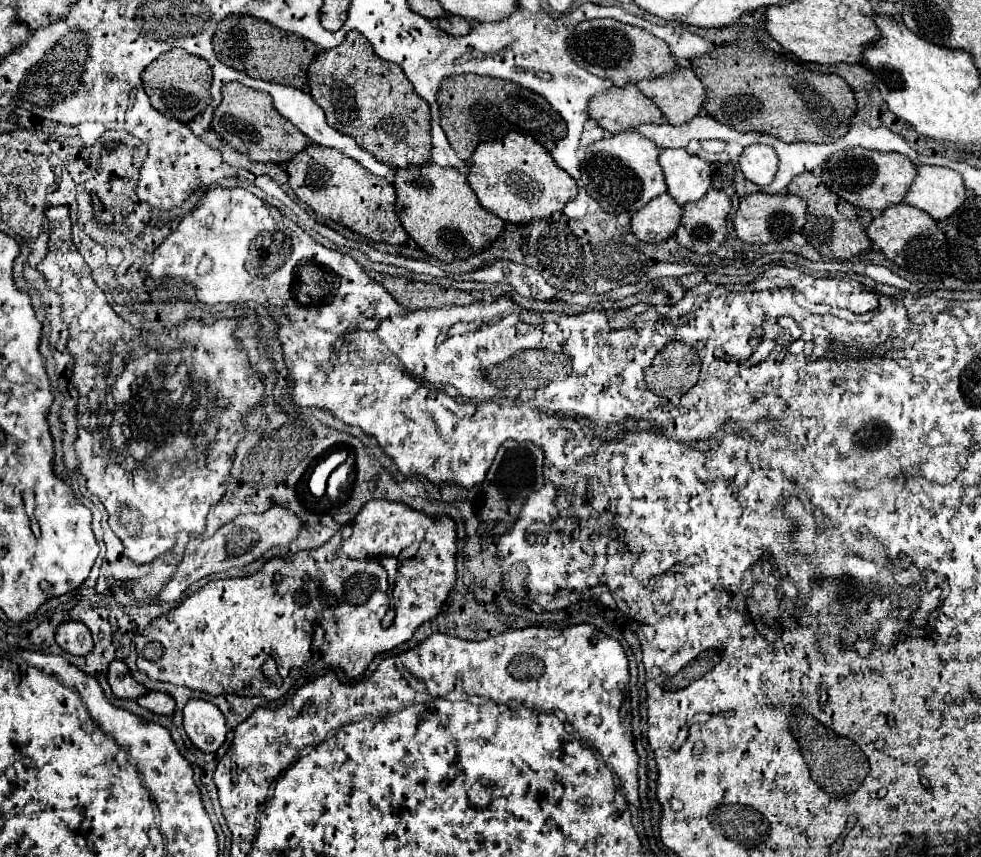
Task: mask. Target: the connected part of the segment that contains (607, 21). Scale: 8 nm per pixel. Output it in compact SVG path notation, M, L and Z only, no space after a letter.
M611 18L585 20L577 24L567 40L567 50L581 68L601 78L607 76L615 86L625 86L627 82L637 82L643 78L657 78L677 68L663 40L655 38L643 28L627 26Z

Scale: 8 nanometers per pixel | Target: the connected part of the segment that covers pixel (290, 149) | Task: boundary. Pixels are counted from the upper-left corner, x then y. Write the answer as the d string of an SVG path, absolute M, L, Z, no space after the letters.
M231 82L223 86L223 100L215 108L213 130L219 132L237 152L247 154L255 162L289 162L291 156L307 146L305 134L287 118L279 116L273 100L263 90L253 90L245 84Z

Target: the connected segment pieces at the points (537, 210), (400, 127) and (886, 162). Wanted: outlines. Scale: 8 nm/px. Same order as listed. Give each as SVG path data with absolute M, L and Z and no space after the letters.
M509 132L501 140L481 142L475 148L467 184L477 194L483 208L515 224L561 212L565 202L577 196L575 180L555 164L551 154L539 142L519 132Z
M349 30L339 46L319 52L307 70L307 78L309 78L309 90L313 100L325 110L327 124L347 136L353 136L353 140L359 142L363 148L371 150L371 154L377 160L383 160L391 168L399 168L399 166L407 168L411 164L425 164L431 160L429 104L415 94L411 82L405 78L403 70L397 64L385 62L379 56L375 56L375 50L371 48L369 40L361 32Z
M851 148L839 154L833 154L823 168L823 184L837 196L849 200L851 204L865 210L879 210L903 202L907 188L915 178L915 164L907 156L897 152L877 152L865 148Z

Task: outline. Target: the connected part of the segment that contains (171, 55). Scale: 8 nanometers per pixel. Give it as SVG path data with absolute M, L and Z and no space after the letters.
M173 48L165 54L161 54L157 60L153 60L145 72L141 74L145 94L151 100L151 106L159 110L167 118L175 118L179 122L189 122L197 114L203 112L203 108L211 102L209 86L211 86L211 68L209 64L193 56L181 48Z

